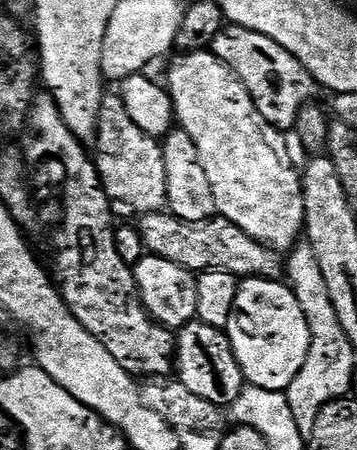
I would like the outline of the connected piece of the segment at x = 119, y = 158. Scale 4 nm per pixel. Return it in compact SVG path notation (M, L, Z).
M106 94L101 102L101 116L97 122L95 162L101 187L113 204L114 216L140 217L167 207L167 168L163 165L161 143L152 139L135 121L131 121L120 94Z

